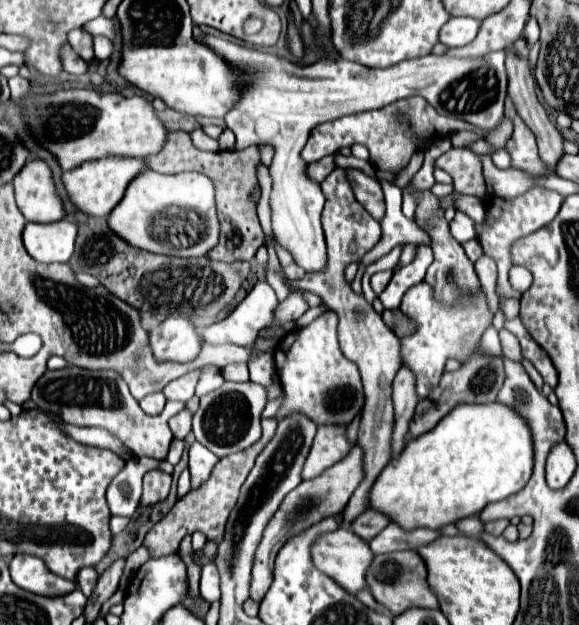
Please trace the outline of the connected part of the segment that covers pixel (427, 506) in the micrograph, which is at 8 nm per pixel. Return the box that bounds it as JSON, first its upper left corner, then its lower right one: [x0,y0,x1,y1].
[371,401,533,529]

